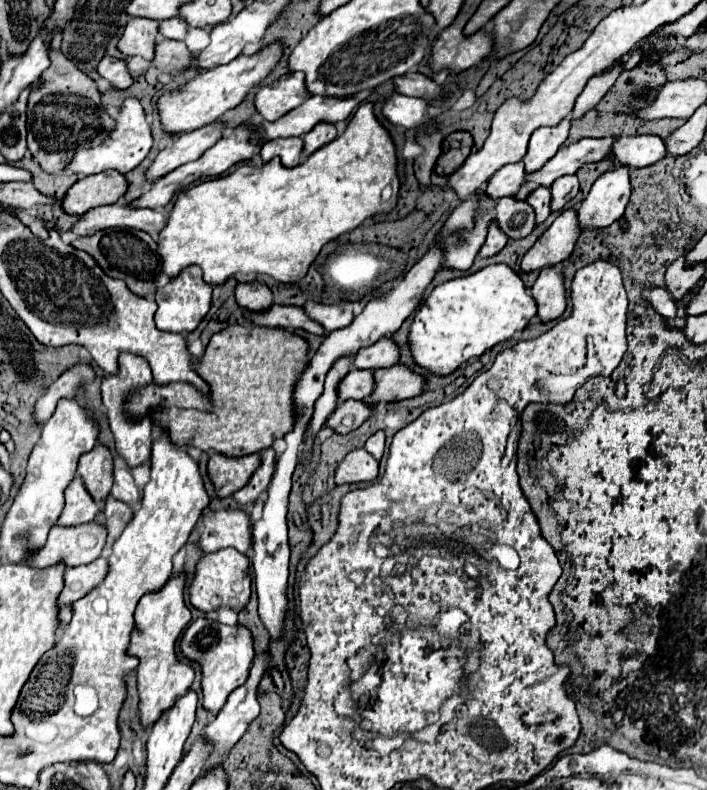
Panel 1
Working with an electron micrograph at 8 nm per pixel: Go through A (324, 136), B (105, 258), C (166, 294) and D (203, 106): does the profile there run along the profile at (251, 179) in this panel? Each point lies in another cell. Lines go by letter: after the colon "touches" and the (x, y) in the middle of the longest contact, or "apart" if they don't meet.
A: touches (320, 147)
B: touches (160, 260)
C: touches (201, 271)
D: apart

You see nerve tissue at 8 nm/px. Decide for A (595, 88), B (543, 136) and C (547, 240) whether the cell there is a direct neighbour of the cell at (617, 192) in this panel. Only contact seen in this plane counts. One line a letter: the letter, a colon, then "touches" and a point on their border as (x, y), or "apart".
A: apart
B: apart
C: touches (578, 219)

